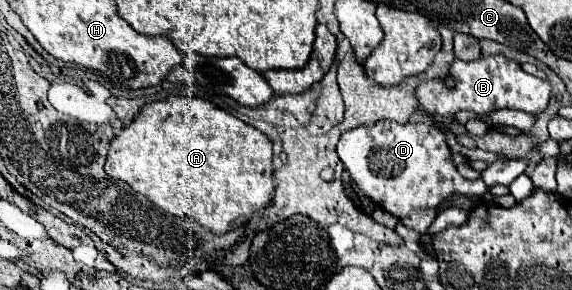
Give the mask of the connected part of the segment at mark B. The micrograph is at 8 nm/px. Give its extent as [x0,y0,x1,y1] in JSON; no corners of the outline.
[415,55,549,117]

